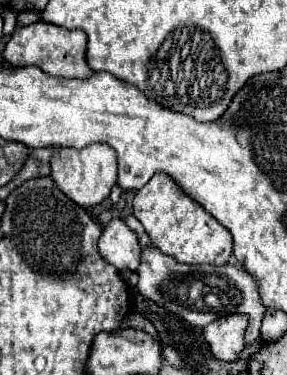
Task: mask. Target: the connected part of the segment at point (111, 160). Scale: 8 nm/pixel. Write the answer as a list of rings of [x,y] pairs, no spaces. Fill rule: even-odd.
[[[95,143],[85,149],[57,149],[51,157],[51,177],[71,201],[79,203],[79,207],[99,205],[109,197],[111,187],[117,183],[117,153],[103,143]]]

